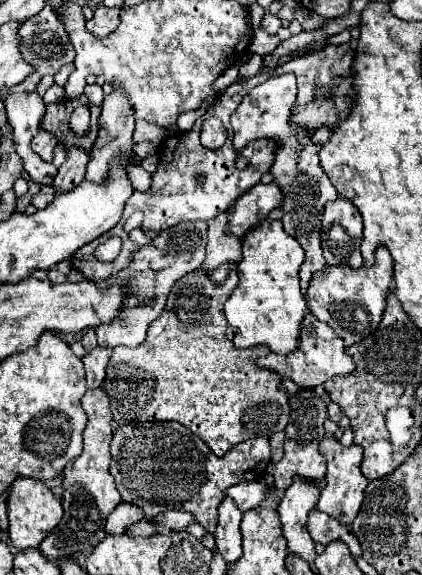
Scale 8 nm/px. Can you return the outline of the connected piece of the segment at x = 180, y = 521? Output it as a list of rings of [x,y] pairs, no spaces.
[[[178,510],[158,514],[156,522],[160,526],[164,526],[166,530],[184,530],[190,524],[196,524],[196,520],[194,520],[194,516],[190,516],[190,512],[178,512]]]

